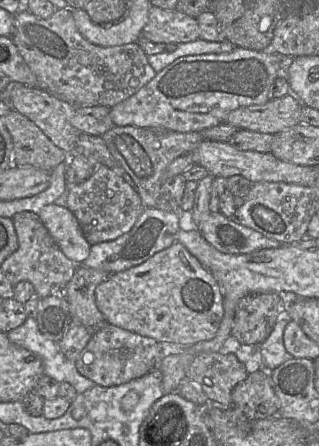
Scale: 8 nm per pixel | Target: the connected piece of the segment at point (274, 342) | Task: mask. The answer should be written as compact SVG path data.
M283 313L267 339L260 345L261 367L267 372L271 372L279 365L293 358L289 354L283 343L283 334L287 323L290 321L288 315Z

